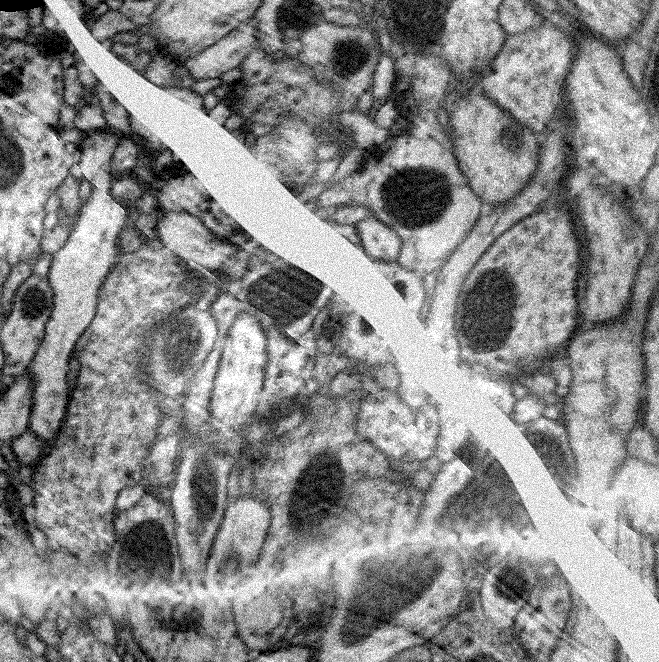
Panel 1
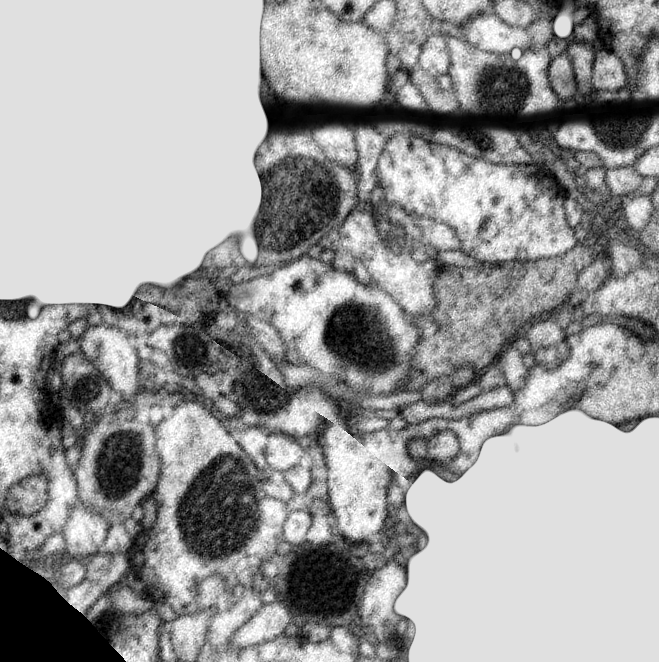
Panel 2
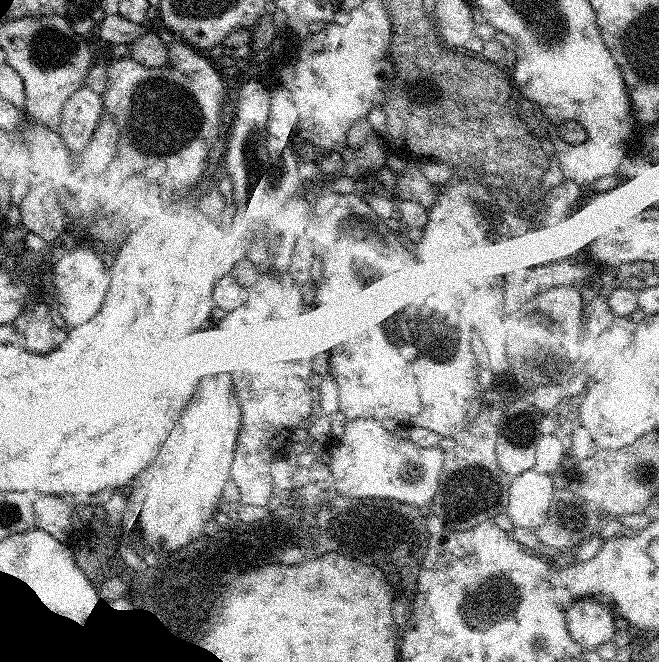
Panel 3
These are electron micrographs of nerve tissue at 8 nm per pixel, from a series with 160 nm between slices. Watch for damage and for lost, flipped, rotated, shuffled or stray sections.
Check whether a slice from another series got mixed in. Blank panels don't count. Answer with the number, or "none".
1

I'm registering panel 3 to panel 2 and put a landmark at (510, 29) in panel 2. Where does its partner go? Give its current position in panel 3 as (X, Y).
(108, 99)

